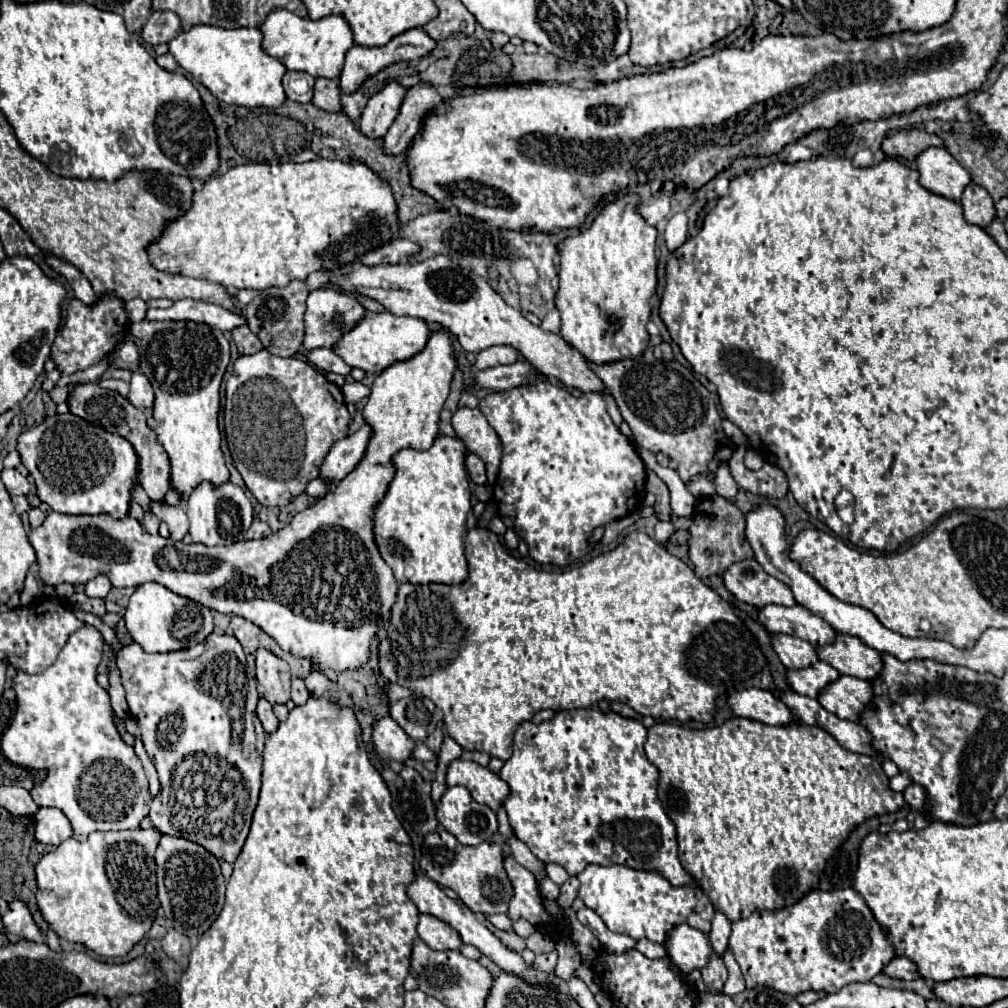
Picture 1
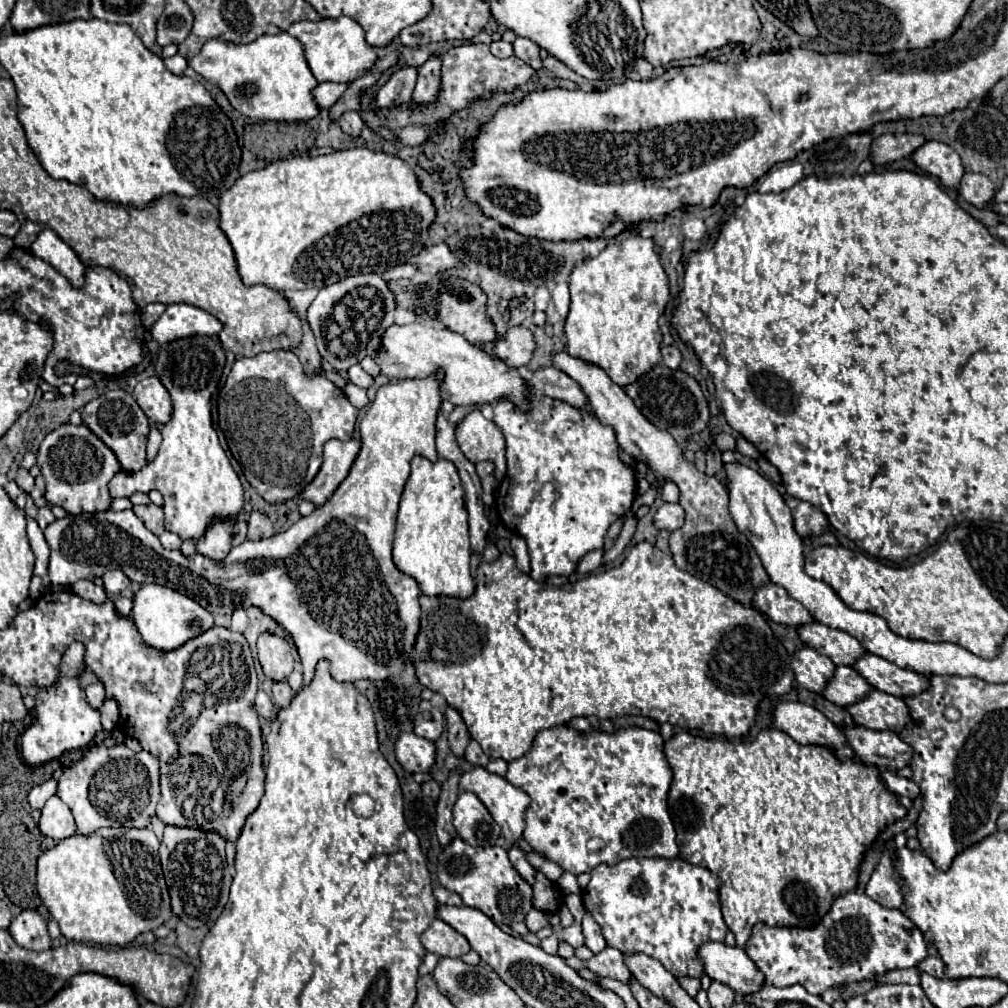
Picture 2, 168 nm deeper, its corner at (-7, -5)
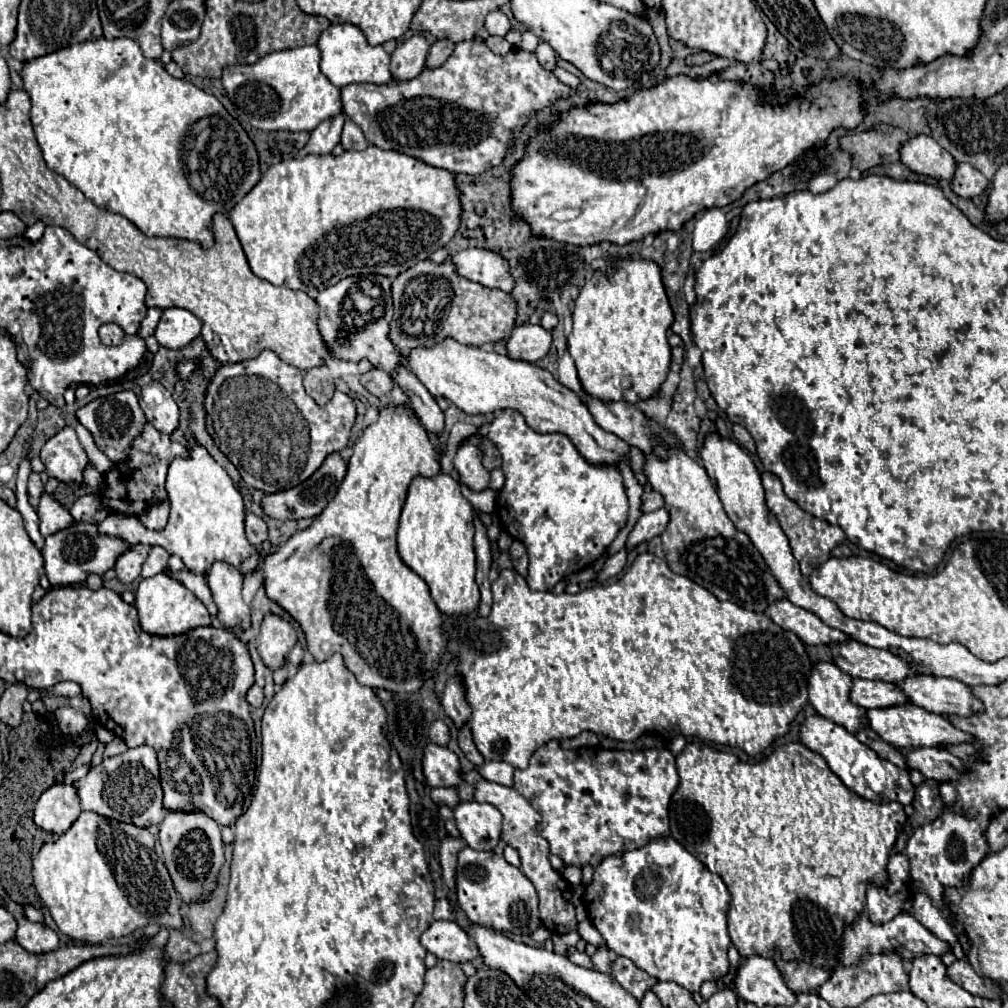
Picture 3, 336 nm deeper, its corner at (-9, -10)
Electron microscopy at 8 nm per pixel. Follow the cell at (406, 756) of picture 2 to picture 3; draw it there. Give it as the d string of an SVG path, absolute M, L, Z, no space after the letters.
M429 744L423 752L423 772L431 786L455 788L463 782L461 764L455 752L445 746Z

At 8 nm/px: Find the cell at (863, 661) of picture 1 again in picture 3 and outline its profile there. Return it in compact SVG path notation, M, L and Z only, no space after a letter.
M913 676L899 688L909 696L911 704L941 716L973 716L983 712L983 702L973 696L971 688L955 678Z

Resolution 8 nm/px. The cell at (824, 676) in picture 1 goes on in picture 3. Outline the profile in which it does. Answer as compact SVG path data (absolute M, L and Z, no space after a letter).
M853 680L851 702L871 710L891 708L891 704L907 704L909 700L897 684L887 684L881 680Z

